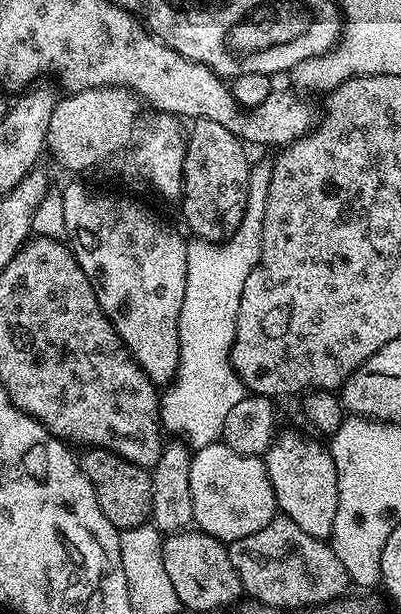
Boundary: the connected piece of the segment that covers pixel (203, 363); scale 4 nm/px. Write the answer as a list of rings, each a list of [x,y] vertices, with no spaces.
[[[255,162],[248,177],[248,205],[244,209],[244,221],[240,221],[240,229],[231,239],[224,243],[203,243],[190,241],[186,244],[186,284],[184,285],[184,305],[180,305],[178,318],[178,336],[180,337],[180,355],[178,372],[174,374],[170,395],[163,394],[160,399],[160,418],[167,432],[175,431],[175,436],[215,434],[216,423],[206,419],[206,411],[198,407],[206,399],[206,379],[218,379],[221,375],[230,375],[230,350],[234,344],[236,321],[240,309],[240,293],[244,293],[244,281],[248,281],[248,273],[260,261],[262,248],[262,230],[264,229],[264,205],[268,197],[268,185],[272,185],[273,162]]]

